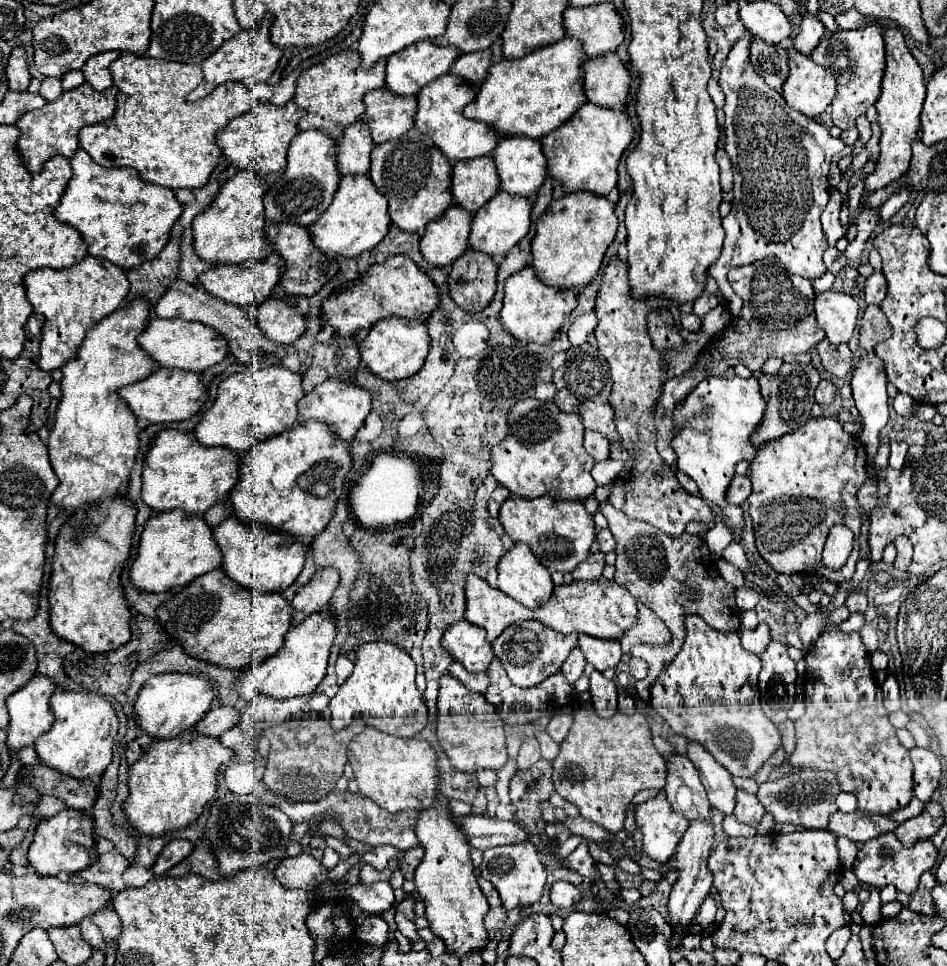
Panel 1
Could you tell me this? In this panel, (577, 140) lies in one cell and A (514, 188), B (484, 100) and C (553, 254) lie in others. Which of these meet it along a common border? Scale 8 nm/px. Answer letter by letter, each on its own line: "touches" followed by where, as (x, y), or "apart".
A: touches (544, 156)
B: touches (562, 123)
C: touches (587, 191)

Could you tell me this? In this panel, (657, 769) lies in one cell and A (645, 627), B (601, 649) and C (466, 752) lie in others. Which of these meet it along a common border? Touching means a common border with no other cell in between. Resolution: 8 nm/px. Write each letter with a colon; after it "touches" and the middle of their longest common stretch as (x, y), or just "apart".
A: apart
B: apart
C: apart

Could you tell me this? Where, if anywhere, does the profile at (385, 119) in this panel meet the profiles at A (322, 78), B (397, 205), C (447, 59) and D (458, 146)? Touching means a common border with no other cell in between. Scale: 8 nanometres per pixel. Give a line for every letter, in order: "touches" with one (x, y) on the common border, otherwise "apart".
A: touches (363, 98)
B: touches (394, 138)
C: touches (398, 94)
D: touches (415, 110)

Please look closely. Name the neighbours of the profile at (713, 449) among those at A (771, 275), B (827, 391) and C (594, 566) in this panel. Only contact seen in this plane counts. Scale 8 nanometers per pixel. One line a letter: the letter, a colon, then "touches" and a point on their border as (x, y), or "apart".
A: touches (716, 376)
B: apart
C: apart

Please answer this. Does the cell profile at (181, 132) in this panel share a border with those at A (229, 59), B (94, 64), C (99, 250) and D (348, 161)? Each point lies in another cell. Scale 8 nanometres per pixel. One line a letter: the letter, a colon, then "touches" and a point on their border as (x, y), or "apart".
A: touches (209, 92)
B: touches (109, 70)
C: touches (124, 167)
D: apart

